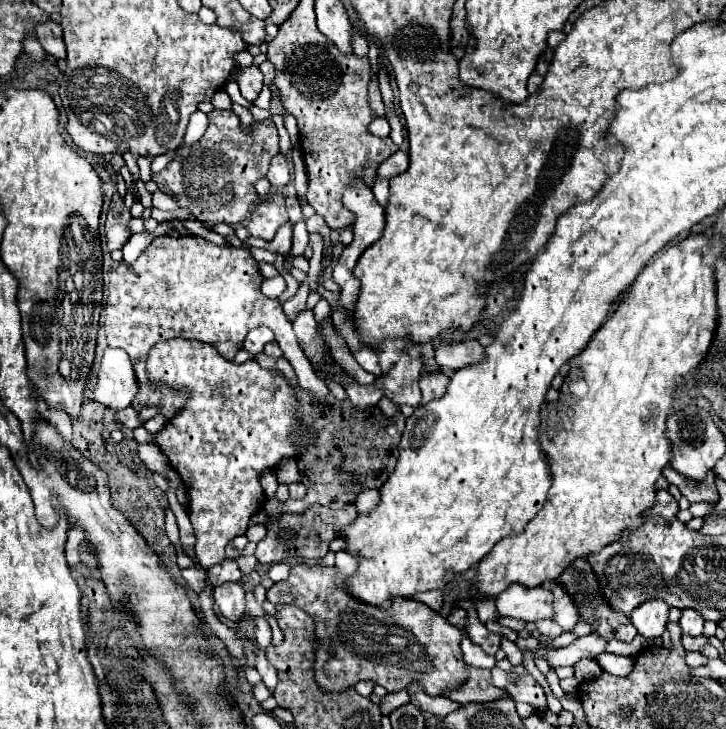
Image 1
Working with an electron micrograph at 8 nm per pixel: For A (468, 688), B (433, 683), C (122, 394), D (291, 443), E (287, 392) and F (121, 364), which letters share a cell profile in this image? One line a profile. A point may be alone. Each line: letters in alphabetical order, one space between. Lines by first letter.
A
B
C F
D E

